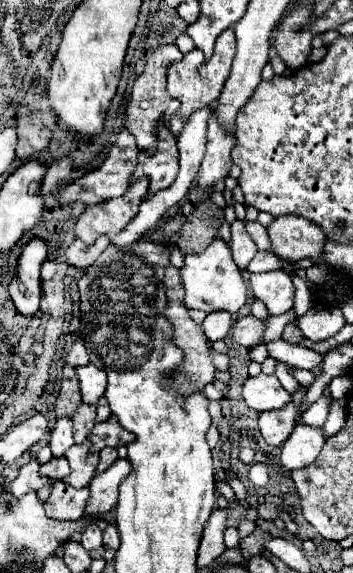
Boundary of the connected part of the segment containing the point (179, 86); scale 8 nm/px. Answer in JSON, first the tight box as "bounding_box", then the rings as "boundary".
{"bounding_box":[168,28,236,134],"boundary":[[[228,28],[224,30],[218,40],[216,40],[216,46],[214,46],[214,56],[202,66],[202,54],[198,50],[192,50],[188,54],[184,54],[184,58],[180,62],[174,62],[170,66],[170,76],[168,76],[168,92],[170,96],[178,98],[182,102],[180,110],[172,116],[170,120],[170,130],[172,134],[180,134],[180,128],[184,126],[184,120],[188,120],[188,116],[196,110],[196,108],[204,108],[212,102],[218,100],[220,96],[220,90],[228,78],[228,72],[230,72],[230,66],[232,66],[232,58],[234,58],[234,52],[236,52],[236,36],[234,36],[234,30]]]}

